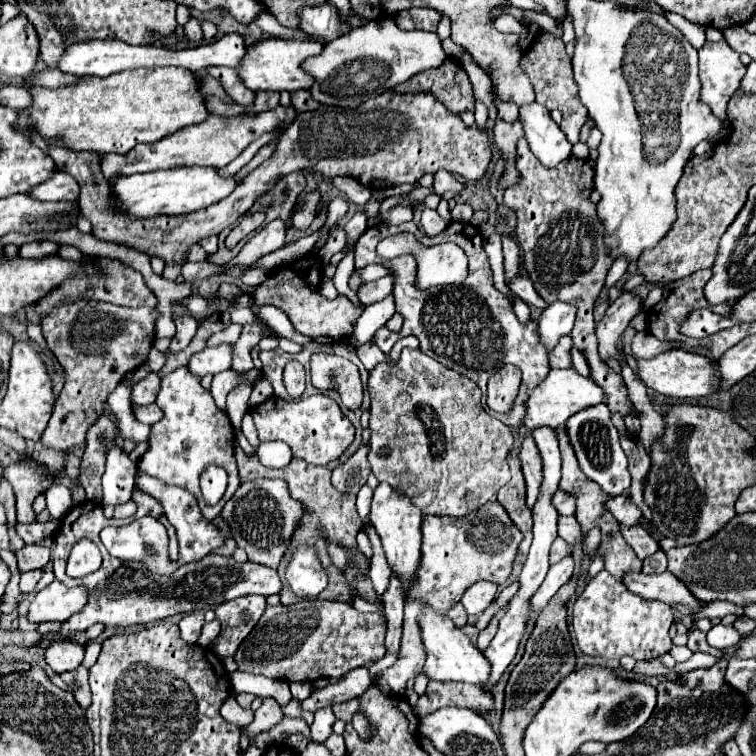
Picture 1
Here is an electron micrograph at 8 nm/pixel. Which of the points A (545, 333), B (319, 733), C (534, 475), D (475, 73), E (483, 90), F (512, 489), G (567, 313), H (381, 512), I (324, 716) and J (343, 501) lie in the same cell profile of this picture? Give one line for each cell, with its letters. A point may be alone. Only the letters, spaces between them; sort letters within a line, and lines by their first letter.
A G
B I
C
D E
F
H
J

